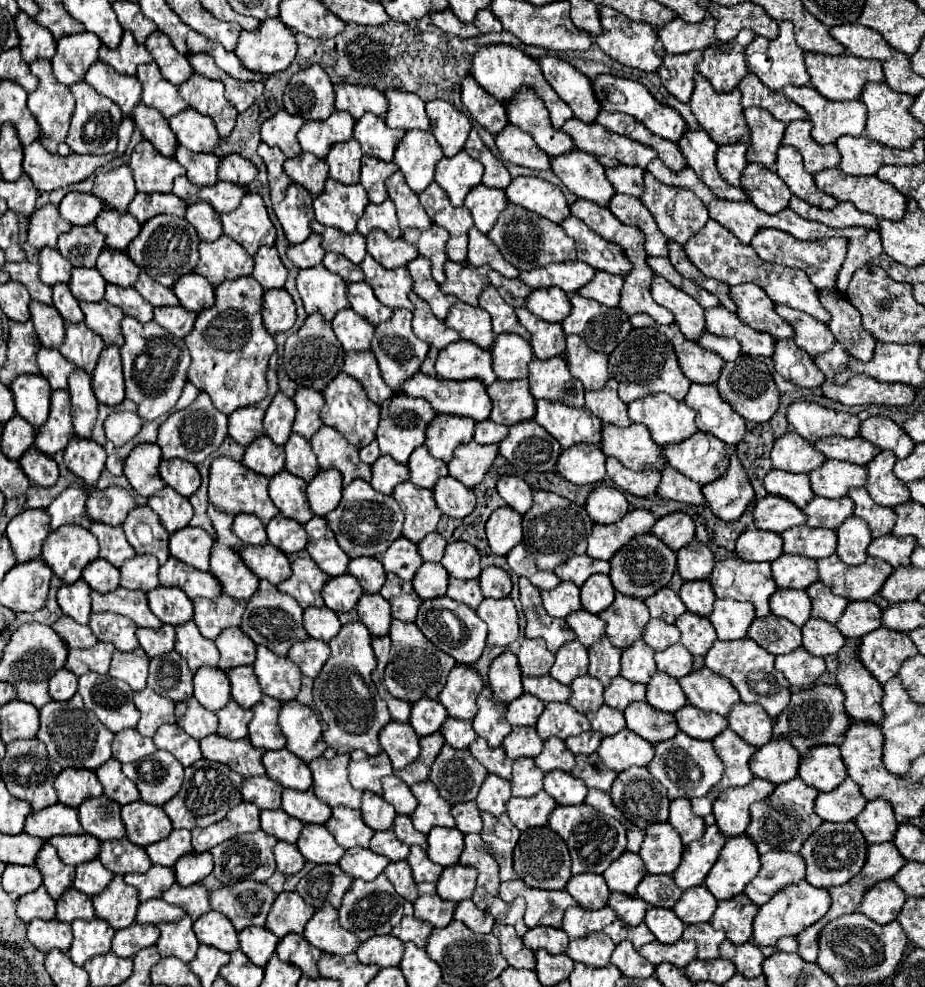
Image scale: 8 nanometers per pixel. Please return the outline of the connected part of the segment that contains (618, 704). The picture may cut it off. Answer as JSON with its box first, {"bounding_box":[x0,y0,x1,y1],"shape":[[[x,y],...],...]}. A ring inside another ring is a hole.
{"bounding_box":[605,676,645,710],"shape":[[[617,676],[613,680],[613,684],[609,684],[605,688],[605,704],[617,710],[625,710],[629,704],[633,702],[641,702],[645,700],[645,684],[637,684],[631,682],[623,676]]]}

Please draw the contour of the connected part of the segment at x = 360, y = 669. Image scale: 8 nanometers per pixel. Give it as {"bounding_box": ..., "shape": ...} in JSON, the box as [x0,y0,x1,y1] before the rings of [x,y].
{"bounding_box":[313,622,391,756],"shape":[[[361,622],[343,624],[339,634],[329,640],[329,646],[331,646],[331,656],[325,662],[321,674],[315,678],[315,686],[313,686],[313,702],[315,702],[321,718],[327,724],[327,730],[323,732],[323,740],[335,752],[365,750],[369,756],[375,756],[383,750],[381,744],[379,744],[379,732],[385,724],[391,722],[391,718],[389,718],[389,712],[387,712],[387,704],[383,702],[383,698],[379,696],[373,680],[371,680],[371,670],[375,668],[375,654],[373,654],[373,648],[371,648],[369,630]]]}

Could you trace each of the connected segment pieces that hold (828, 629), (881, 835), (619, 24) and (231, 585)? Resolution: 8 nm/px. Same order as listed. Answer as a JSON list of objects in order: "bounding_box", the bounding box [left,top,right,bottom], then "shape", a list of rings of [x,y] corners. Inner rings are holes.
[{"bounding_box":[801,618,845,656],"shape":[[[811,618],[801,630],[803,630],[803,648],[813,656],[837,654],[845,644],[845,638],[839,632],[839,628],[823,620]]]},{"bounding_box":[855,800,897,844],"shape":[[[883,800],[867,802],[865,810],[857,816],[855,824],[863,832],[867,844],[889,842],[897,832],[897,820],[893,808]]]},{"bounding_box":[595,6,663,72],"shape":[[[601,6],[599,14],[601,14],[601,24],[603,24],[603,34],[595,38],[595,44],[607,56],[611,56],[613,60],[617,60],[625,66],[639,68],[639,70],[645,70],[645,72],[657,72],[659,64],[663,62],[663,58],[657,52],[657,42],[659,42],[657,30],[649,24],[643,24],[643,22],[631,22],[627,16],[615,12],[609,6]]]},{"bounding_box":[207,504,259,600],"shape":[[[209,504],[207,514],[217,532],[211,548],[211,572],[219,578],[223,594],[237,600],[249,600],[259,588],[259,578],[243,564],[243,558],[237,552],[241,548],[241,540],[231,530],[235,516],[217,510],[213,504]]]}]

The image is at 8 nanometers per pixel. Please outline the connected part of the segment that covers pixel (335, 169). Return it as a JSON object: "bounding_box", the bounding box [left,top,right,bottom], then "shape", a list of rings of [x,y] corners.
{"bounding_box":[325,140,363,184],"shape":[[[357,140],[335,144],[325,158],[329,166],[329,176],[341,184],[357,184],[361,156],[363,154]]]}

